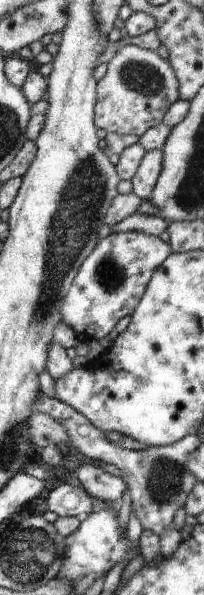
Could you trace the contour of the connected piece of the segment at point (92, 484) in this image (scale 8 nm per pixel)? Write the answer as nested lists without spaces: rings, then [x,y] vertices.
[[[82,464],[74,472],[81,487],[96,502],[114,502],[120,500],[126,487],[126,482],[119,476],[112,476],[96,464]]]

